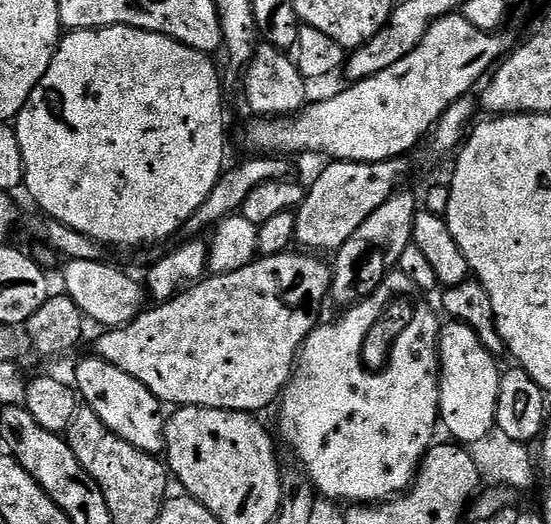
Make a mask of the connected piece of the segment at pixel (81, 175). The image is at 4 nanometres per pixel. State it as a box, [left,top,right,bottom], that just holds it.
[16,24,226,248]

